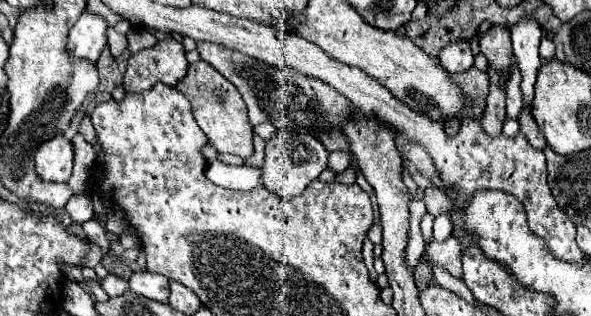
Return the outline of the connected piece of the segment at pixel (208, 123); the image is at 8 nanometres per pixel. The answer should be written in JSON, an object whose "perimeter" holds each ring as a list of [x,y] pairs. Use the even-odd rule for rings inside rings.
{"perimeter":[[[197,61],[189,65],[187,75],[175,85],[193,105],[193,115],[197,125],[209,137],[209,143],[217,147],[219,153],[233,153],[241,157],[251,157],[253,153],[253,127],[247,117],[245,101],[239,91],[209,63]]]}

